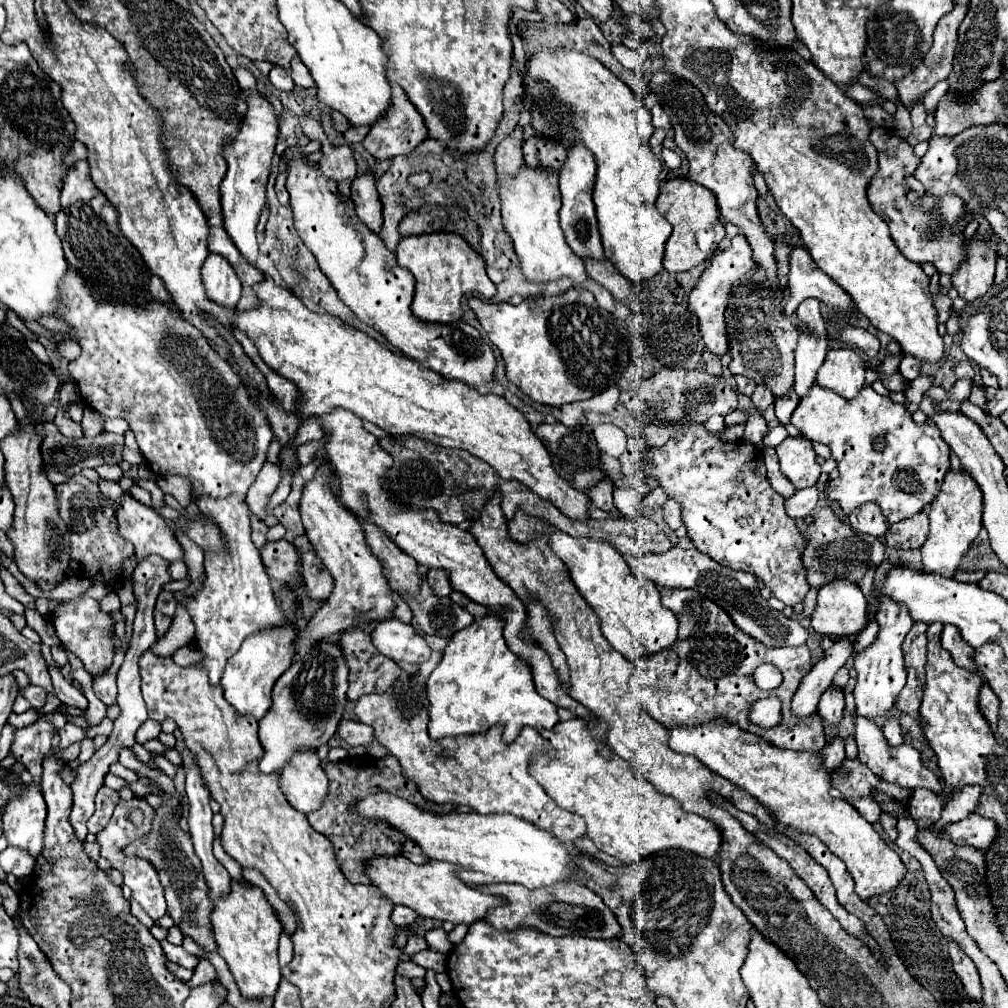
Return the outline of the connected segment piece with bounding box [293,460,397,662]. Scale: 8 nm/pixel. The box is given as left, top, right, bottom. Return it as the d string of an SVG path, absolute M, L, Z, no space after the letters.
M321 460L315 478L305 484L303 498L299 502L305 534L313 544L313 550L317 552L323 566L333 576L335 584L329 600L313 614L307 626L299 630L293 642L295 646L293 662L307 656L307 652L321 638L339 634L359 622L383 622L387 618L393 618L393 612L397 608L393 590L383 572L383 564L379 562L379 558L375 558L375 554L367 546L363 536L363 526L359 524L359 520L351 516L351 512L347 512L343 504L339 504L335 492L331 490L331 482L333 482L331 468Z

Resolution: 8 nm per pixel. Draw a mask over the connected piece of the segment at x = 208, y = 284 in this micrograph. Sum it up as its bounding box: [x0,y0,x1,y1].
[201,254,241,308]

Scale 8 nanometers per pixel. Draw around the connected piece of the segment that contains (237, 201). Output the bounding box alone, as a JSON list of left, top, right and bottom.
[221,94,277,264]

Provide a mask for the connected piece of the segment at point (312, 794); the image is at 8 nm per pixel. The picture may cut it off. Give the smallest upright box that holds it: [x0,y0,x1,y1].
[279,750,329,814]

